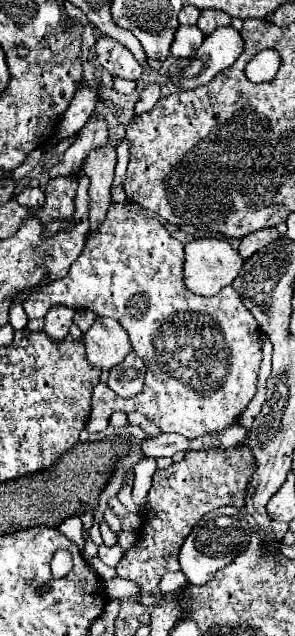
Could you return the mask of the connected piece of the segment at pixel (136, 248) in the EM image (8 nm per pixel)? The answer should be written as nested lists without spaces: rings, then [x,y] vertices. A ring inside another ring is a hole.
[[[137,203],[111,205],[107,219],[87,239],[83,253],[71,265],[69,273],[61,281],[51,281],[39,293],[31,295],[23,307],[29,319],[45,317],[53,305],[67,305],[73,309],[91,309],[99,315],[109,315],[121,321],[129,333],[135,353],[145,361],[147,375],[143,393],[133,399],[121,399],[105,383],[98,383],[91,397],[91,413],[86,429],[90,434],[102,432],[109,425],[113,411],[141,411],[153,425],[165,433],[179,433],[187,439],[195,439],[207,431],[219,431],[229,427],[249,405],[257,391],[261,353],[261,331],[251,311],[243,305],[233,287],[225,287],[213,297],[201,297],[191,293],[183,283],[185,243],[175,239],[161,219]]]

